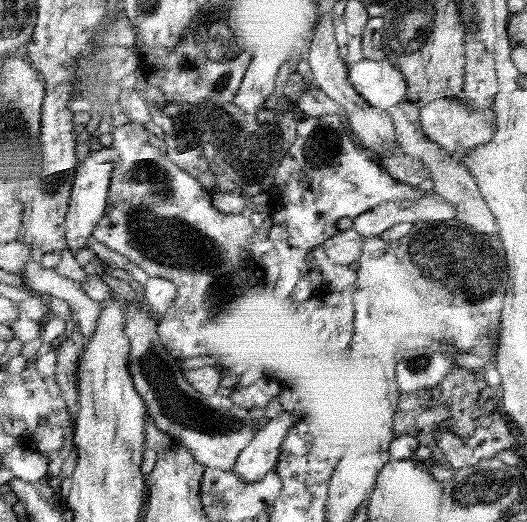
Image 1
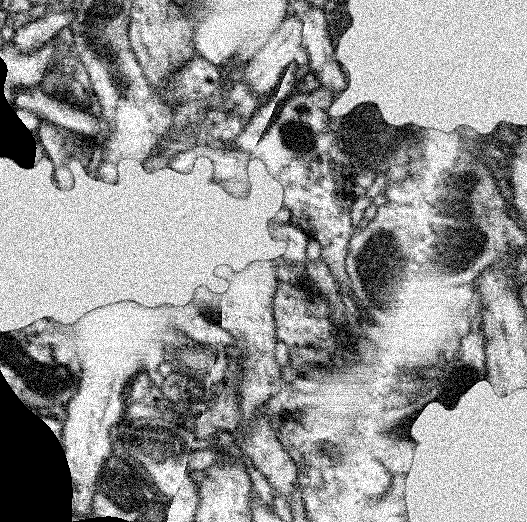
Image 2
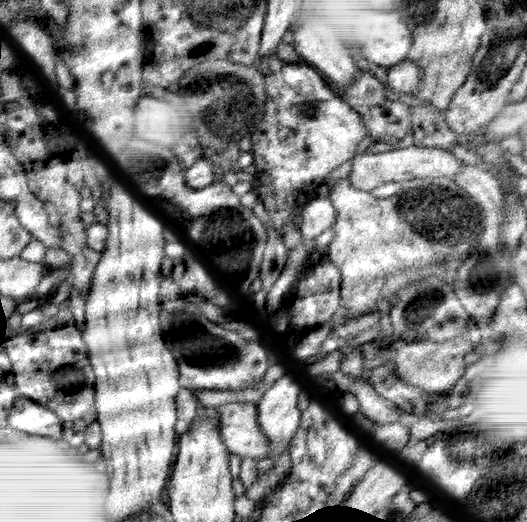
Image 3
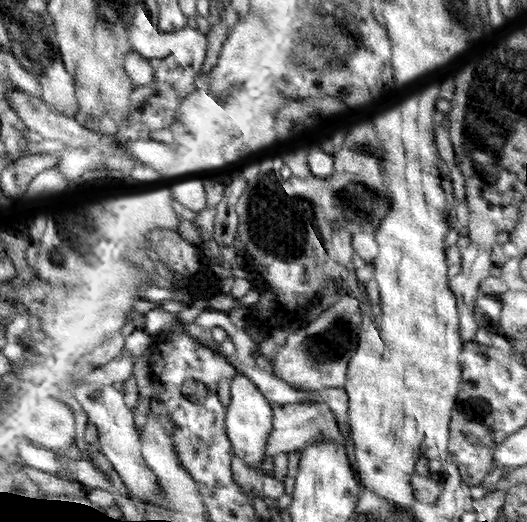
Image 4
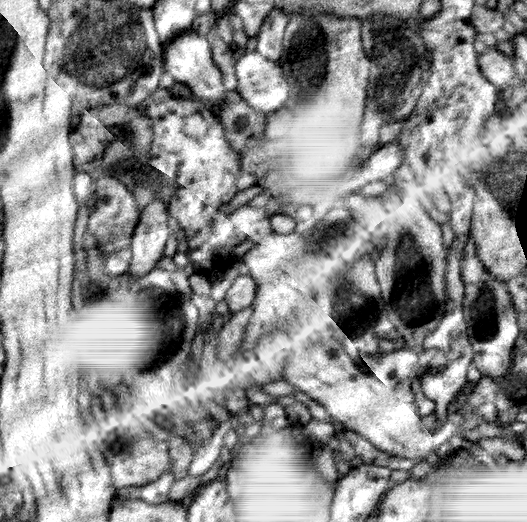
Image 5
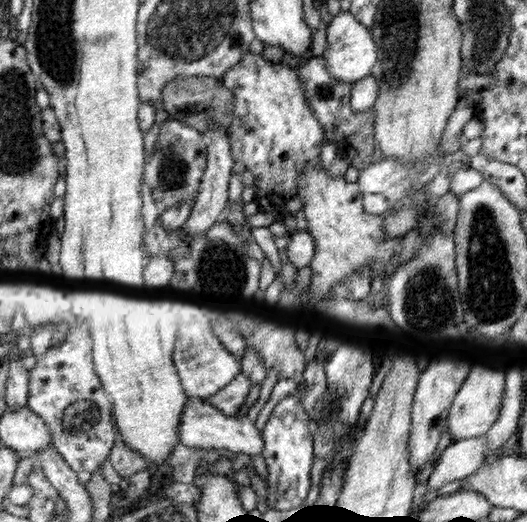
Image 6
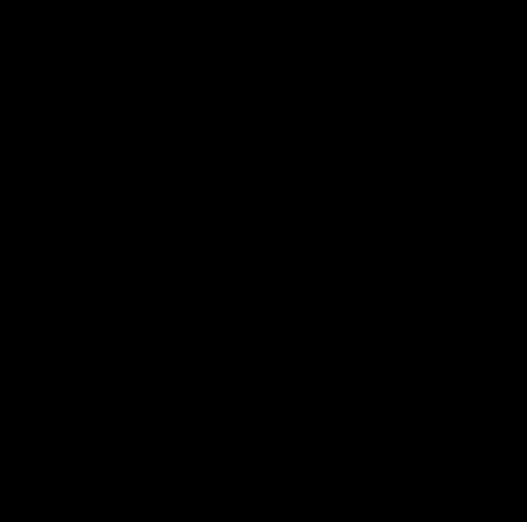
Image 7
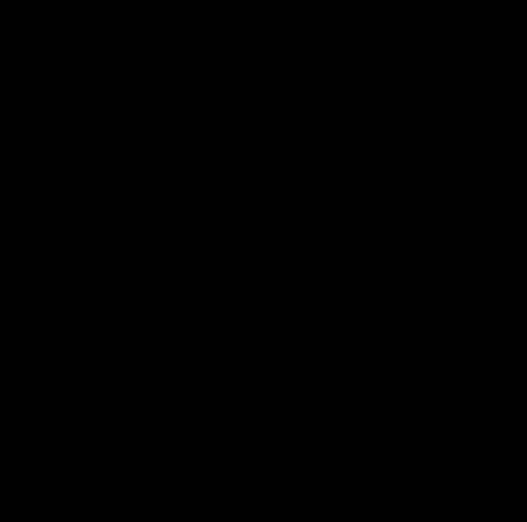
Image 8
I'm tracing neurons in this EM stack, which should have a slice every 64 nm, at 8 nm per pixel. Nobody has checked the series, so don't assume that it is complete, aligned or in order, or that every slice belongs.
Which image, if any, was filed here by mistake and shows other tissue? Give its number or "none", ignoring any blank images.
none

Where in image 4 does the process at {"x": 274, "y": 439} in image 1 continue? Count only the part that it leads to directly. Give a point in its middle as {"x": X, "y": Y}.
{"x": 248, "y": 421}

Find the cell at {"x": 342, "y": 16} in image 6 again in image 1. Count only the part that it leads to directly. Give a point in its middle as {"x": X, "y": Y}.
{"x": 383, "y": 87}

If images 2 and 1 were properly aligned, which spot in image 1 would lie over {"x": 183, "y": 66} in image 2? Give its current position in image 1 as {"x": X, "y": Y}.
{"x": 449, "y": 109}

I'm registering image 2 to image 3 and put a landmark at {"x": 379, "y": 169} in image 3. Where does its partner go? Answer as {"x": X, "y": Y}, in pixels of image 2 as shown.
{"x": 238, "y": 165}

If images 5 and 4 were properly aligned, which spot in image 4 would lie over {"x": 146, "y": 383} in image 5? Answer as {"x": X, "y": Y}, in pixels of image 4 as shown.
{"x": 289, "y": 267}

